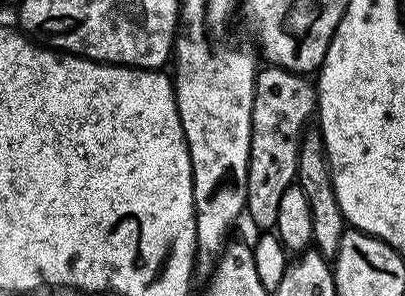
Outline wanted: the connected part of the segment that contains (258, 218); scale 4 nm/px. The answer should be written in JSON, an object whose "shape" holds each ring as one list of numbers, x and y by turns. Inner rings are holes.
{"shape":[[268,64,255,74,255,98,253,99,253,123,249,147,249,171,247,172,246,216,256,225,256,230,274,230,281,195,290,185,296,184,299,172,299,144,303,130,317,109,317,89,302,73]]}

